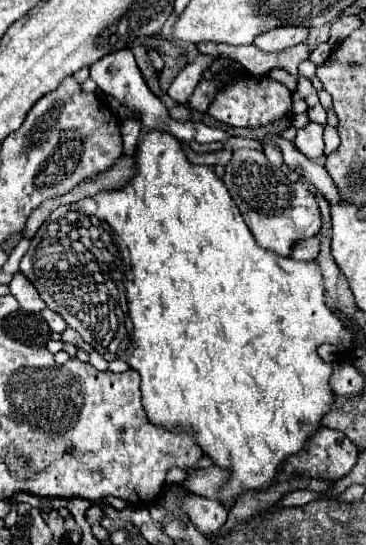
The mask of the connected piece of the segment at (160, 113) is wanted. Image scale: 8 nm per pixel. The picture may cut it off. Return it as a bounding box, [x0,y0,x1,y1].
[90,50,234,144]

